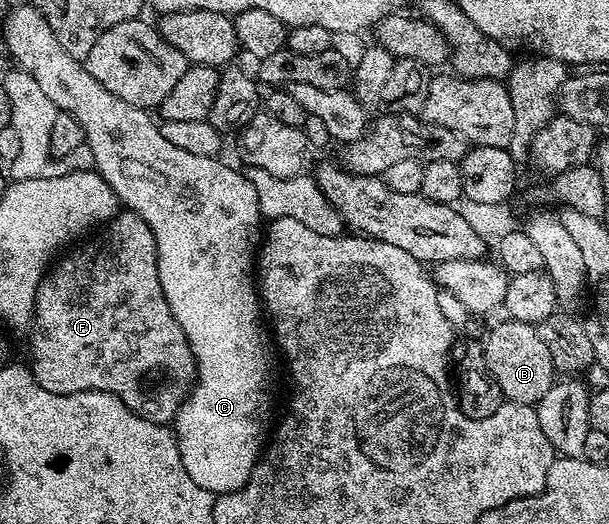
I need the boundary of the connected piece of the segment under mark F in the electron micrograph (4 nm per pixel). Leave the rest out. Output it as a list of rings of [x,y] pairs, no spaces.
[[[131,211],[117,212],[115,217],[108,221],[96,234],[98,235],[93,241],[85,240],[83,242],[85,245],[81,249],[66,254],[64,258],[61,256],[59,258],[59,261],[61,260],[60,265],[58,263],[53,264],[44,274],[44,280],[40,282],[36,292],[36,312],[30,326],[30,332],[32,332],[32,361],[30,360],[32,374],[38,384],[51,393],[81,393],[87,389],[113,393],[115,397],[122,399],[122,403],[126,403],[126,407],[130,407],[130,411],[134,411],[139,417],[153,421],[155,425],[168,425],[175,422],[176,412],[179,411],[181,403],[187,398],[188,390],[194,384],[196,362],[188,346],[186,335],[179,323],[172,317],[168,300],[160,286],[158,263],[156,262],[156,240],[146,222],[137,213]]]

